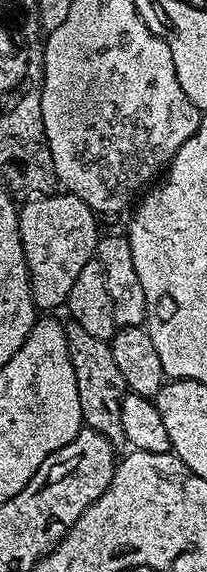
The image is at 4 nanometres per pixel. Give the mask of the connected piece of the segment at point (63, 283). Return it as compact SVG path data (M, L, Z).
M65 191L38 195L27 201L30 202L26 206L23 204L18 210L18 230L24 247L26 266L32 278L34 304L42 311L58 311L54 309L60 308L61 305L63 308L69 302L72 283L76 283L76 278L80 275L84 263L95 260L100 236L99 218L94 210L88 207L88 203L84 203L84 199Z

